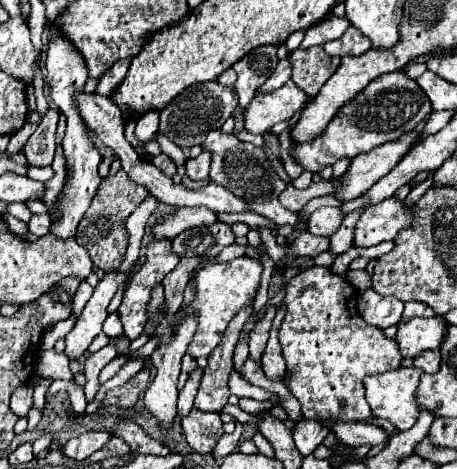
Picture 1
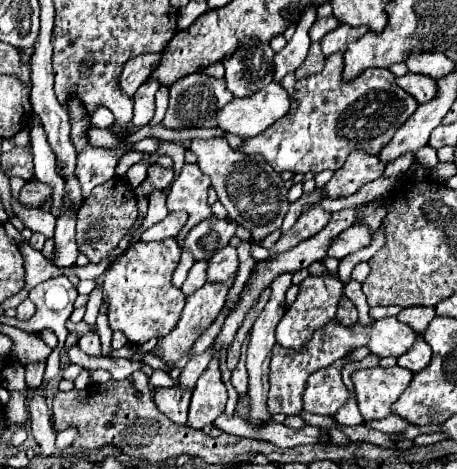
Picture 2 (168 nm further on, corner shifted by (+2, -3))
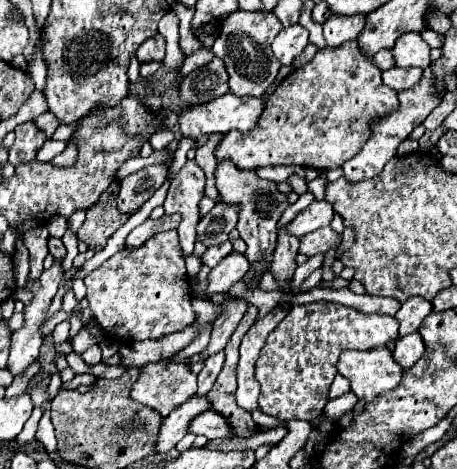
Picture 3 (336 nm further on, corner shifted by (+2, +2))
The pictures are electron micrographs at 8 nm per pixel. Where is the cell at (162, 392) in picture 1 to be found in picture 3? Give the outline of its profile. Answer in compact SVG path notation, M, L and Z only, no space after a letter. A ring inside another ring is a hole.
M232 251L228 257L224 257L212 271L210 271L210 277L208 277L208 297L216 291L222 291L226 293L234 283L238 283L246 271L248 271L250 263L248 259L242 255L242 253L236 253Z

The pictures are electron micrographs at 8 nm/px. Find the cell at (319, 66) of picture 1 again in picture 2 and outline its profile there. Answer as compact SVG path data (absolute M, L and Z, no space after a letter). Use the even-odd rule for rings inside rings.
M314 42L308 50L308 56L304 60L304 64L294 72L296 74L296 80L302 80L306 76L312 76L312 74L318 74L324 70L324 62L326 62L326 56L322 54L320 50L320 42Z

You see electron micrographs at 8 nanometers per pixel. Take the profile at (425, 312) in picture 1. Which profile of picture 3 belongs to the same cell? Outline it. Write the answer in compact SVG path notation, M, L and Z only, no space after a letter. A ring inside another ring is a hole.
M420 297L406 299L406 301L402 303L402 307L400 307L400 311L396 313L396 319L398 319L398 323L400 323L400 329L398 329L400 337L404 337L404 335L408 335L408 333L414 333L414 331L420 327L422 319L424 319L430 311L432 311L430 301L420 299Z

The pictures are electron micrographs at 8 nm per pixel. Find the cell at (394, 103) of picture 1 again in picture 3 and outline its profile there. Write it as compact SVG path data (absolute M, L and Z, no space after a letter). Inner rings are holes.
M356 41L342 43L340 47L326 47L300 69L294 69L270 95L260 121L250 131L230 131L214 149L216 161L230 159L238 169L256 169L266 165L300 165L316 167L318 171L330 171L342 167L352 159L370 135L370 121L388 115L396 109L396 91L384 87L380 79L382 71L372 63L372 57L364 55Z

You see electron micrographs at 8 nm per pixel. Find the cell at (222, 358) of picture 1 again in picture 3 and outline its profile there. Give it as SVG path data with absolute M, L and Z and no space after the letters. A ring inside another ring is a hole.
M194 395L180 407L176 407L168 417L164 417L158 439L156 439L156 453L168 453L176 443L186 435L190 419L200 415L200 411L208 409L208 399Z

